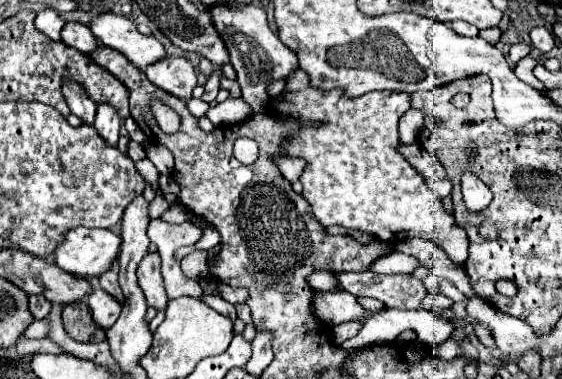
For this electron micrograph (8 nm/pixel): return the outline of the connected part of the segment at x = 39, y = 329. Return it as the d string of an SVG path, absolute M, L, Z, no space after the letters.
M34 321L22 337L28 337L28 339L42 339L46 335L46 321Z

